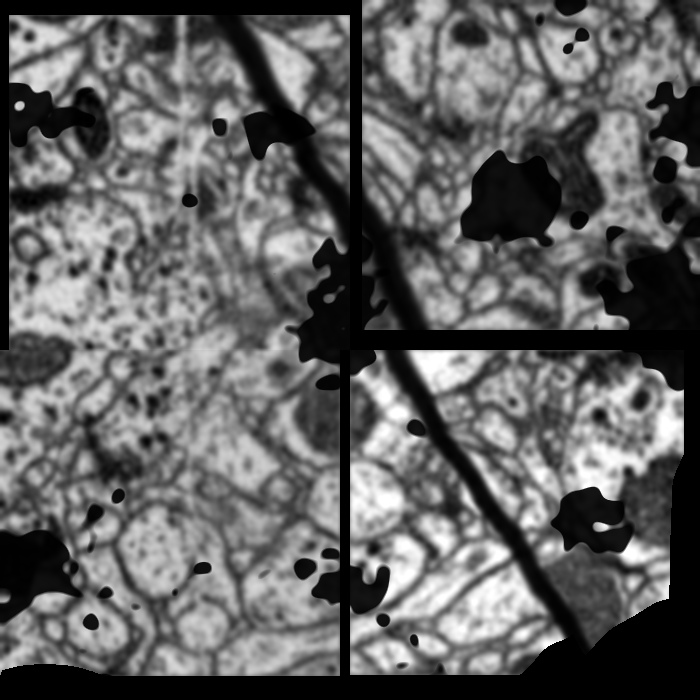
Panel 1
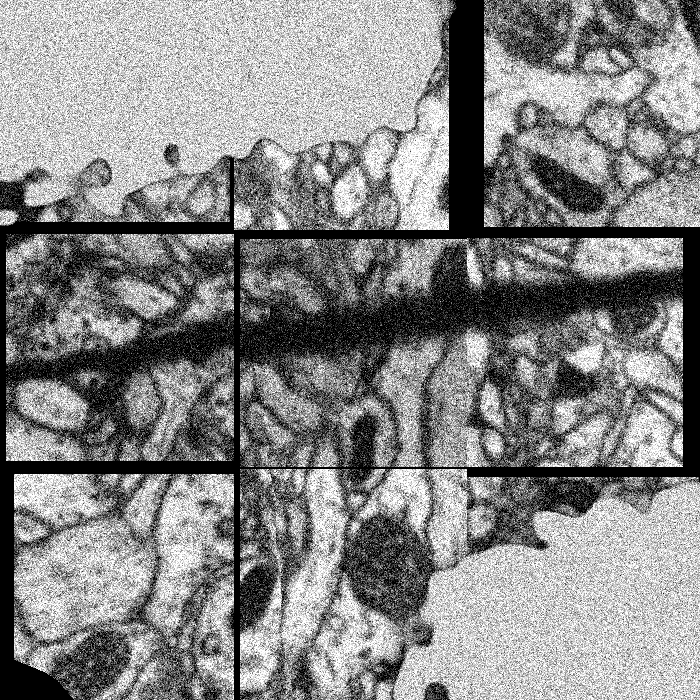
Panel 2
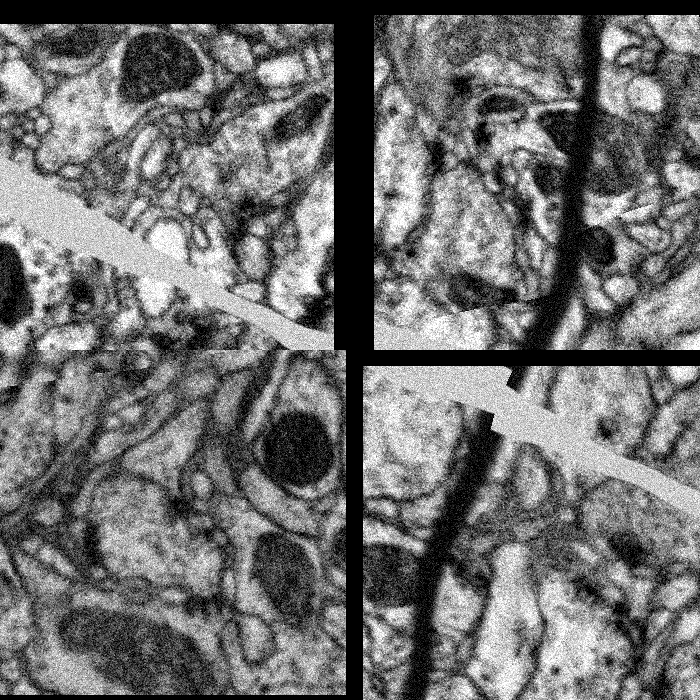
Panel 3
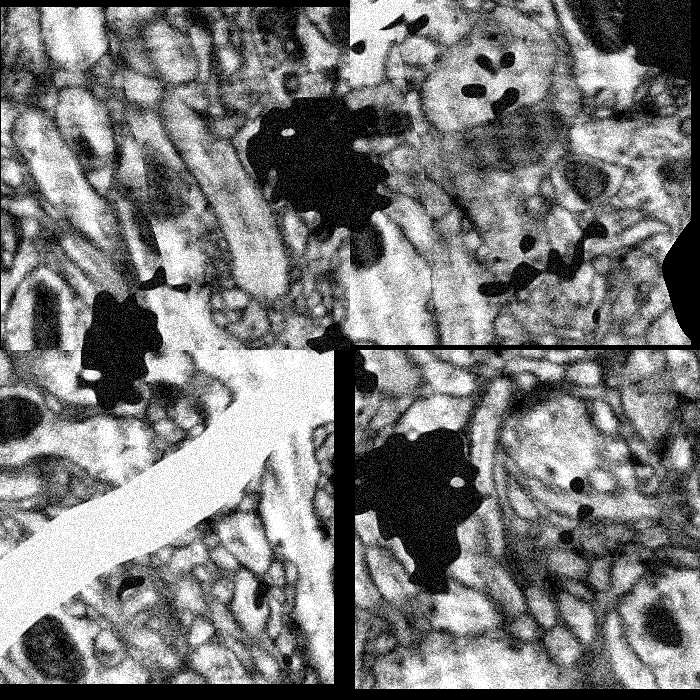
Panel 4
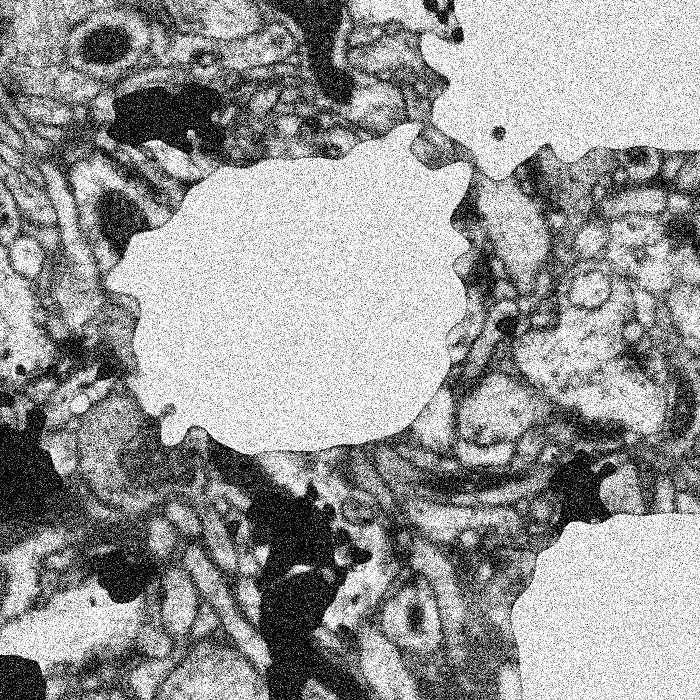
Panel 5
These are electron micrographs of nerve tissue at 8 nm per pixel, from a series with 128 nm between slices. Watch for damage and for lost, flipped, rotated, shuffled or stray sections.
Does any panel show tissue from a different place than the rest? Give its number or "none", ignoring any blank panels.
1

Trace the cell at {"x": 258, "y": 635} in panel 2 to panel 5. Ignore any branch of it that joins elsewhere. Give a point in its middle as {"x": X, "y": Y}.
{"x": 410, "y": 620}

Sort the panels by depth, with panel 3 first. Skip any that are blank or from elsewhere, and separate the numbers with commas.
3, 5, 4, 2

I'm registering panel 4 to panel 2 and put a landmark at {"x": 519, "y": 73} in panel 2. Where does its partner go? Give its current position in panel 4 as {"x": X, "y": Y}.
{"x": 263, "y": 373}

